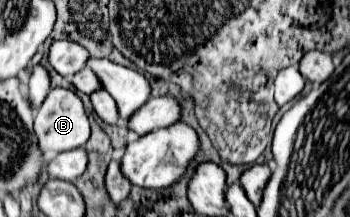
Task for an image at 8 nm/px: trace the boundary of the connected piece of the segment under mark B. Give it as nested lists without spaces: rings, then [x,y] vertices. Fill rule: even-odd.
[[[62,87],[52,89],[38,109],[38,115],[34,119],[34,133],[38,137],[38,147],[46,157],[86,145],[90,137],[90,123],[80,97],[70,89],[62,89]]]

